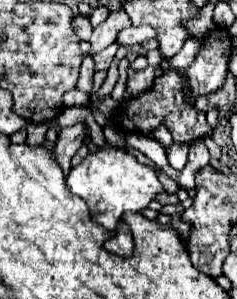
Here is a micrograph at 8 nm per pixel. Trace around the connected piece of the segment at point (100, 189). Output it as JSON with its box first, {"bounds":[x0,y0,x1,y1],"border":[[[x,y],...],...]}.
{"bounds":[66,148,164,256],"border":[[[100,148],[96,154],[88,154],[78,166],[70,170],[66,184],[72,194],[80,196],[88,204],[90,218],[108,232],[114,232],[114,236],[105,242],[104,248],[118,256],[132,256],[134,248],[132,232],[122,222],[124,212],[142,212],[164,190],[150,166],[140,164],[132,154],[120,148]]]}

